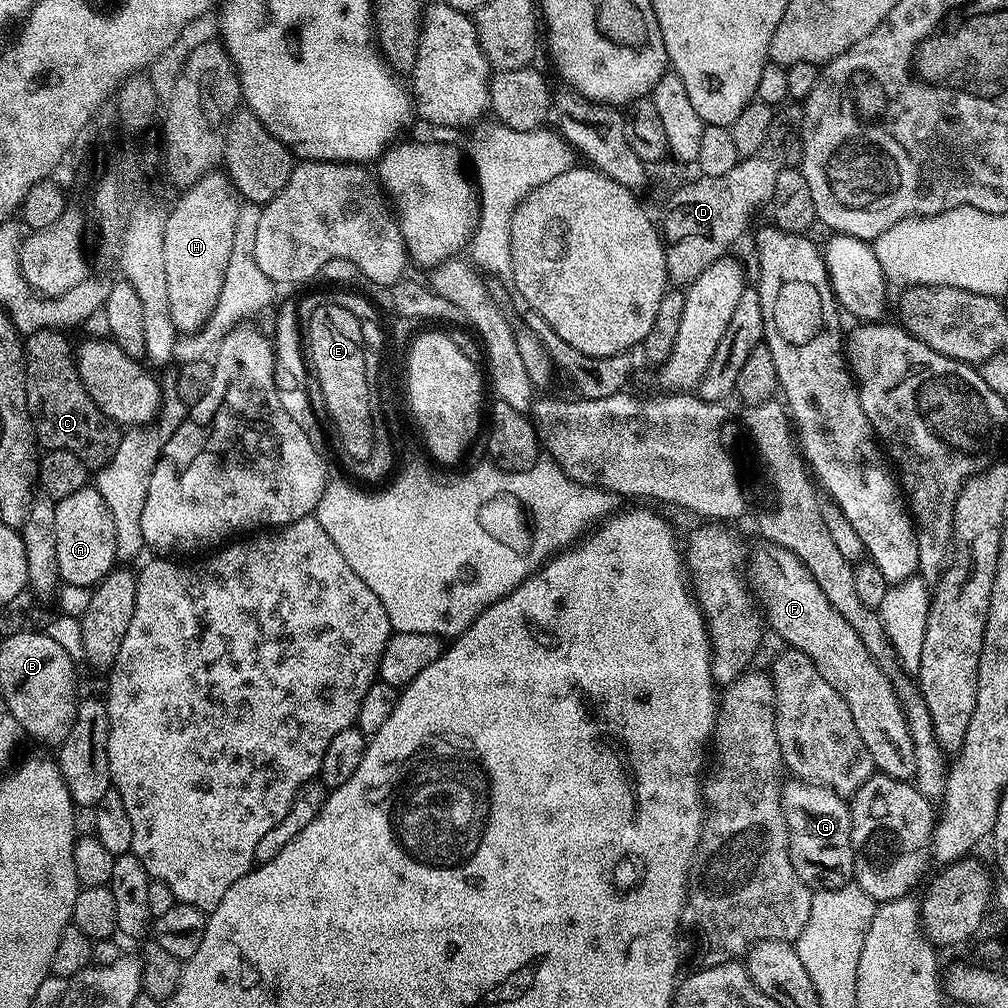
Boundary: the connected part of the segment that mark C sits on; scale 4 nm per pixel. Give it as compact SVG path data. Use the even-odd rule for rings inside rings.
M38 330L27 333L24 341L26 354L26 402L30 406L30 418L36 431L36 443L41 449L57 448L70 450L70 454L78 454L82 462L90 470L104 468L118 450L118 442L122 435L121 425L111 420L90 398L90 394L82 386L82 378L76 369L73 356L73 345L68 345L68 340L60 330Z

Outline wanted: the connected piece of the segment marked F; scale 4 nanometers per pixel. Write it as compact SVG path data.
M760 542L748 564L746 584L762 609L767 627L772 627L791 651L806 654L806 658L818 666L818 674L842 694L846 706L850 706L850 714L854 714L858 738L862 738L866 750L870 750L873 765L885 776L911 781L914 750L892 684L874 658L870 658L866 646L862 646L862 638L854 634L850 622L826 602L826 594L822 594L818 582L814 582L814 574L810 574L790 550L771 542Z

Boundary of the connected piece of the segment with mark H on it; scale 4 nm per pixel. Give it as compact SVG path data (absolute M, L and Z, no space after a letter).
M220 170L202 177L196 184L191 184L181 196L184 197L172 209L169 207L164 217L162 258L166 258L166 295L170 297L170 319L174 321L177 333L193 334L203 328L214 314L214 306L218 306L218 294L222 294L226 262L230 262L230 249L234 243L239 205L231 181Z

